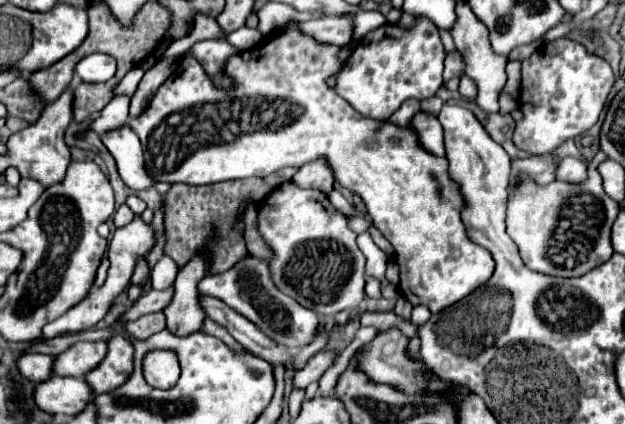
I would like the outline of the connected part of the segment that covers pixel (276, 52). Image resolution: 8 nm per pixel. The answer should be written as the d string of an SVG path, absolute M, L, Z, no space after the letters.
M286 24L286 28L282 32L278 32L276 36L272 36L268 42L264 40L258 48L254 50L246 50L246 52L240 52L236 54L232 60L226 62L226 74L230 74L238 86L232 88L232 90L220 90L216 88L210 78L206 76L204 68L200 66L200 62L186 54L182 60L178 60L178 66L174 70L174 74L158 88L156 96L152 98L150 106L146 108L146 112L142 112L140 116L136 118L130 118L130 128L134 128L134 132L138 134L140 142L142 142L142 148L144 148L144 156L146 156L146 170L150 172L150 176L154 176L156 182L184 182L184 184L192 184L192 186L198 186L198 184L216 184L216 182L224 182L224 180L240 180L240 178L250 178L250 176L268 176L280 168L286 168L286 166L294 166L294 168L300 168L320 156L324 156L328 160L328 164L332 166L334 170L334 176L336 180L356 192L366 208L368 208L368 214L374 222L376 228L380 228L380 232L384 234L384 238L392 244L394 248L394 254L396 254L396 264L400 266L400 294L406 296L412 306L418 306L418 304L424 304L430 308L430 312L440 312L442 308L448 308L450 304L466 298L470 292L474 292L478 286L482 286L486 280L490 280L492 272L494 272L494 258L492 254L474 244L470 238L468 238L468 232L466 232L466 226L460 218L460 212L464 208L464 198L462 194L458 192L460 186L450 178L448 174L448 160L446 158L436 158L436 156L430 156L426 154L418 140L416 140L416 134L410 130L410 128L400 128L400 126L394 126L390 122L376 122L376 120L370 120L370 118L364 118L362 114L358 114L346 100L342 100L336 92L332 92L328 86L326 86L326 76L332 76L336 74L340 68L342 68L342 62L338 60L338 46L326 46L326 44L314 44L314 40L310 40L310 36L300 36L300 32L294 28L294 24Z

